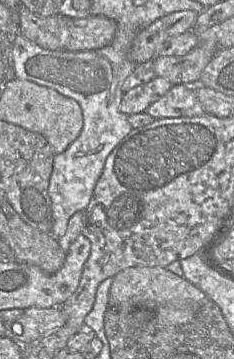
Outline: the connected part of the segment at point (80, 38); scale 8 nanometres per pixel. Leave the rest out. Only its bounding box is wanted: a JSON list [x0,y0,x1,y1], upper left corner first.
[68,16,117,50]

